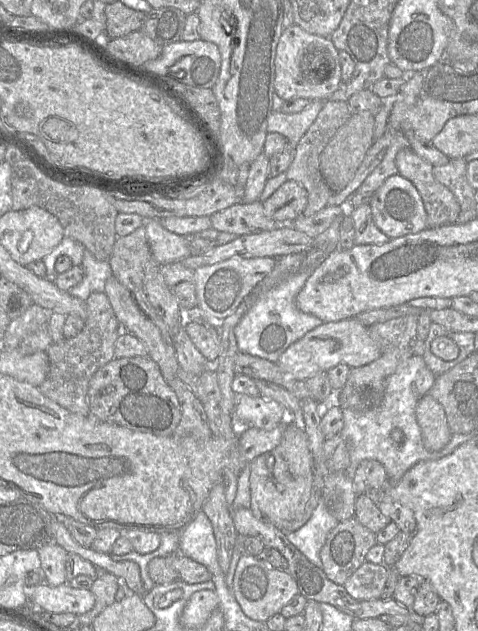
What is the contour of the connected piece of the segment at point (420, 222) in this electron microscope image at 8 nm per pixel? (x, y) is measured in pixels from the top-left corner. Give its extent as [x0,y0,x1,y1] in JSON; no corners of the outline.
[369,173,427,239]

